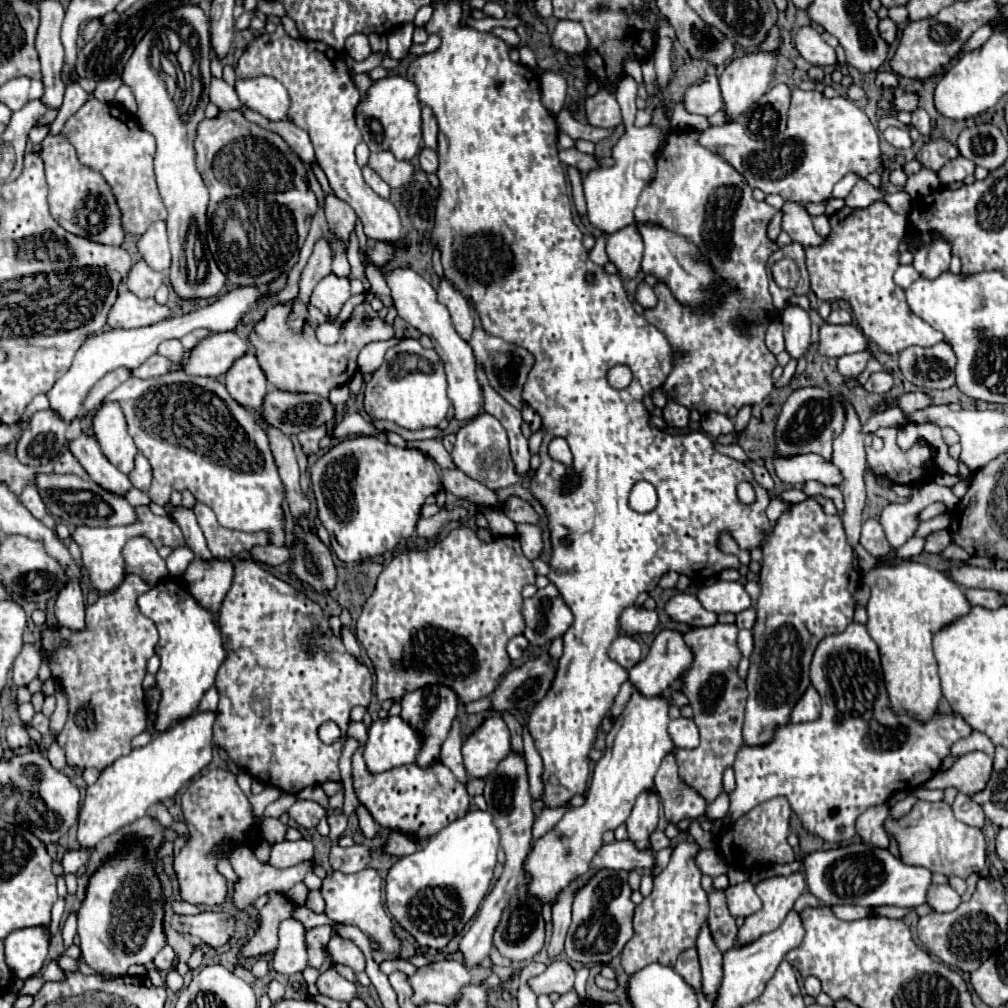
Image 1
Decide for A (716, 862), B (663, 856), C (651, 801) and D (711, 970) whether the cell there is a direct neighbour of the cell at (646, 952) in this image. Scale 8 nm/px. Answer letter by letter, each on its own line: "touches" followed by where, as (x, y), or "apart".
A: touches (696, 864)
B: touches (667, 863)
C: apart
D: touches (698, 934)

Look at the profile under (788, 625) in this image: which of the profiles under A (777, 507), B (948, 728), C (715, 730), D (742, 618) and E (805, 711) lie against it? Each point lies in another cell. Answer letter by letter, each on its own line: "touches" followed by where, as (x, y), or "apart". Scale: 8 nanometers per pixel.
A: touches (782, 514)
B: touches (817, 645)
C: touches (744, 711)
D: touches (756, 617)
E: touches (797, 702)

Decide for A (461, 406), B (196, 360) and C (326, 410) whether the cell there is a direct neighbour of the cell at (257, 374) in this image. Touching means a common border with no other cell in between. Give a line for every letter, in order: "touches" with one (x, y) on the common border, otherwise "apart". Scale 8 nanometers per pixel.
A: apart
B: touches (235, 361)
C: touches (264, 398)

